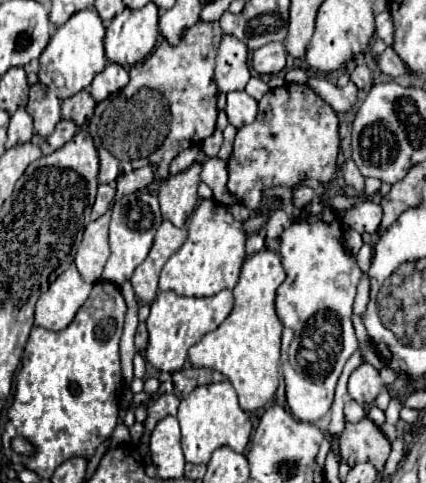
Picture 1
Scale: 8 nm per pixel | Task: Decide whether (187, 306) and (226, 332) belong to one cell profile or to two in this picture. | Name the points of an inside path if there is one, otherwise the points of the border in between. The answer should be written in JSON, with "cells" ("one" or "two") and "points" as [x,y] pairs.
{"cells":"two","points":[[188,363],[189,347],[198,343],[207,333],[217,329],[231,314],[234,307],[232,290]]}

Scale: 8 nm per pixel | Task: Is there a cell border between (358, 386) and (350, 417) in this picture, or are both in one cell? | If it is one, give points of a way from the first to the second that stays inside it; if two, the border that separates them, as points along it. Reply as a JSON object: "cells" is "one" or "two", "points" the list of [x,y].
{"cells":"two","points":[[349,397],[353,398],[355,401],[357,401],[357,403],[359,403],[359,405],[362,405],[364,408],[367,409]]}

